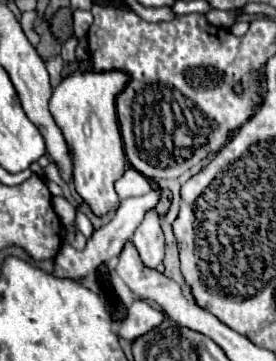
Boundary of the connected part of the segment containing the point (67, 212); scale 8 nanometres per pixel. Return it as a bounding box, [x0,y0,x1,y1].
[52,196,75,226]

